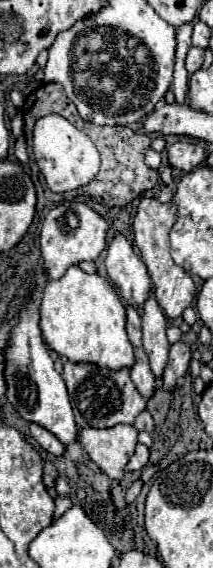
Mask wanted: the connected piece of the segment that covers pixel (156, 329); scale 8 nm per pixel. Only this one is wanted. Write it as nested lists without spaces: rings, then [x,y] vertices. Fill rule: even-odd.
[[[151,287],[147,301],[143,303],[141,321],[143,321],[143,349],[149,355],[155,377],[161,379],[161,373],[165,369],[167,355],[169,355],[169,341],[165,337],[165,329],[167,329],[165,313],[161,311],[161,307],[155,299],[153,287]]]

